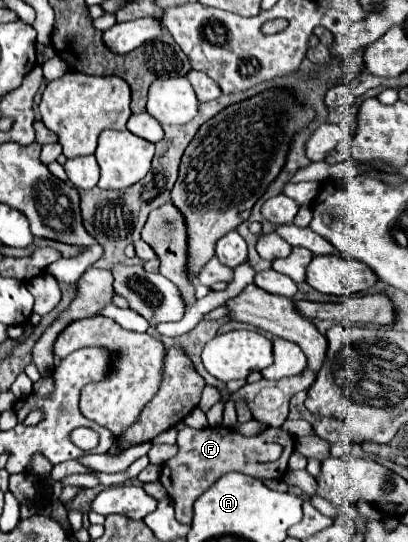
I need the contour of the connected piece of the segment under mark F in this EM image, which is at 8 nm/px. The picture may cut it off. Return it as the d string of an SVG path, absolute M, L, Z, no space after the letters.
M184 427L184 429L178 431L178 437L176 437L178 453L176 453L176 457L172 457L170 461L166 461L162 465L160 483L164 485L164 489L168 491L170 499L174 501L176 519L180 523L184 523L184 525L192 523L192 505L194 505L194 501L212 483L216 483L224 473L240 471L240 473L256 477L256 479L282 479L284 477L288 457L294 451L294 439L292 439L292 435L286 433L286 431L282 431L282 429L268 427L258 437L262 437L266 443L278 443L278 445L282 445L282 455L276 461L270 461L270 463L254 463L248 457L248 449L252 447L252 437L244 437L238 431L226 429L226 427L212 427L212 429L210 427L206 427L206 429Z

